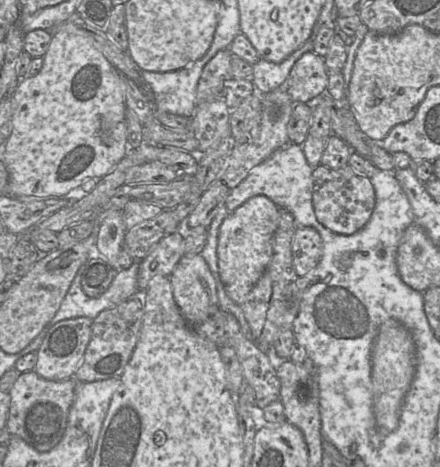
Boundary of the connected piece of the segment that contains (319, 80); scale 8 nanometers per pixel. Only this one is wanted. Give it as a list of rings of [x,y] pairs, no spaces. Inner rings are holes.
[[[313,51],[305,52],[294,64],[286,80],[286,91],[293,102],[303,102],[310,105],[313,109],[313,103],[319,96],[327,93],[329,74],[325,66],[324,58]]]

